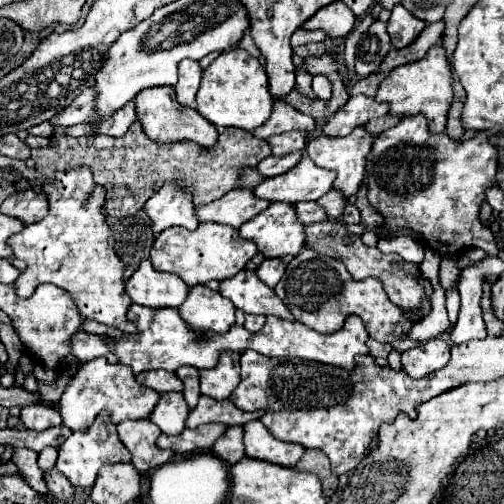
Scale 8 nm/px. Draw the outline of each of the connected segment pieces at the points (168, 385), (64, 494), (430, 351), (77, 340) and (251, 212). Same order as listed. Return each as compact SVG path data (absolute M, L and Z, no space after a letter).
M157 370L157 372L141 372L135 376L135 380L141 386L149 386L157 392L181 392L183 386L181 382L175 378L173 372L165 372L165 370Z
M55 466L45 472L45 482L47 482L51 494L57 500L71 500L73 498L73 486L71 486L71 482Z
M443 338L427 340L401 354L403 370L411 378L423 378L443 368L447 362L449 362L449 342L445 342Z
M75 332L69 340L69 346L71 346L71 354L81 362L89 362L89 360L95 360L99 356L105 356L109 362L117 362L117 358L113 356L109 344L103 342L101 336L97 334L87 334L87 332Z
M235 188L229 194L213 200L211 204L195 208L195 216L199 222L217 222L239 228L241 224L249 222L259 212L263 212L267 206L269 202L253 198L253 190Z

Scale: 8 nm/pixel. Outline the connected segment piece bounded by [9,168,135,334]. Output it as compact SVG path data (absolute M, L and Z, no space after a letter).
M89 168L57 172L55 184L45 180L43 192L47 194L49 214L23 232L9 238L13 256L27 262L27 270L15 280L17 296L33 296L39 284L55 284L71 294L81 318L113 326L121 332L135 332L133 322L127 320L131 298L125 294L123 262L113 250L113 230L107 226L101 212L105 188L93 182Z

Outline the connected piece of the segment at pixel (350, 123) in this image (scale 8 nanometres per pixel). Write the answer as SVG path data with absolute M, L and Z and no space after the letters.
M351 96L343 108L339 108L323 126L323 134L331 138L341 138L351 134L357 126L367 124L373 118L385 116L389 106L375 102L369 96Z

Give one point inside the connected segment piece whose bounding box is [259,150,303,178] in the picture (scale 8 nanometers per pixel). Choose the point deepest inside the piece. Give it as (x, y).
(274, 165)

